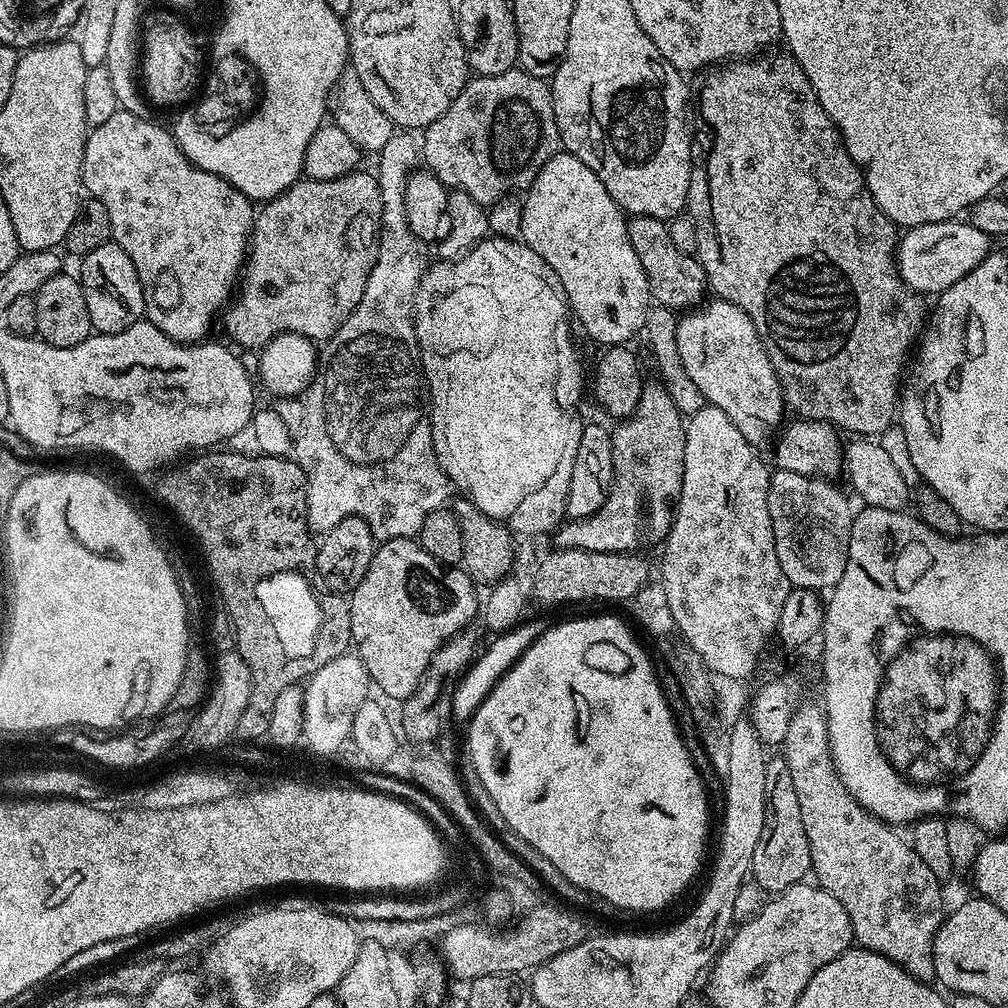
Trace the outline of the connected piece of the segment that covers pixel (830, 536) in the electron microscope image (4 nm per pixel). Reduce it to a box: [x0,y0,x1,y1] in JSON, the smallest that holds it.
[768,470,854,590]

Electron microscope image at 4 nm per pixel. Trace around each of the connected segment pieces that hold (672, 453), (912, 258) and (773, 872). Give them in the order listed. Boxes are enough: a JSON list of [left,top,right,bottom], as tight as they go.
[[554,382,685,554],[896,218,990,294],[750,758,812,894]]

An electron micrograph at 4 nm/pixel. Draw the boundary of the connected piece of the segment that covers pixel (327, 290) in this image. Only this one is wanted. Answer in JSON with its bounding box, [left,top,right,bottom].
[222,170,380,350]

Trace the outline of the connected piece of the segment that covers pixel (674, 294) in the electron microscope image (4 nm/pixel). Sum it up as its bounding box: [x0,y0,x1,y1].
[628,216,706,310]

